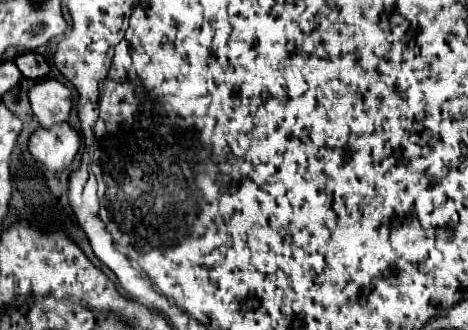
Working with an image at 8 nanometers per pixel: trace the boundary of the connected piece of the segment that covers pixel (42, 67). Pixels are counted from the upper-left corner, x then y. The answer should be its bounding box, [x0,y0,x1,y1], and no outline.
[16,52,50,80]

